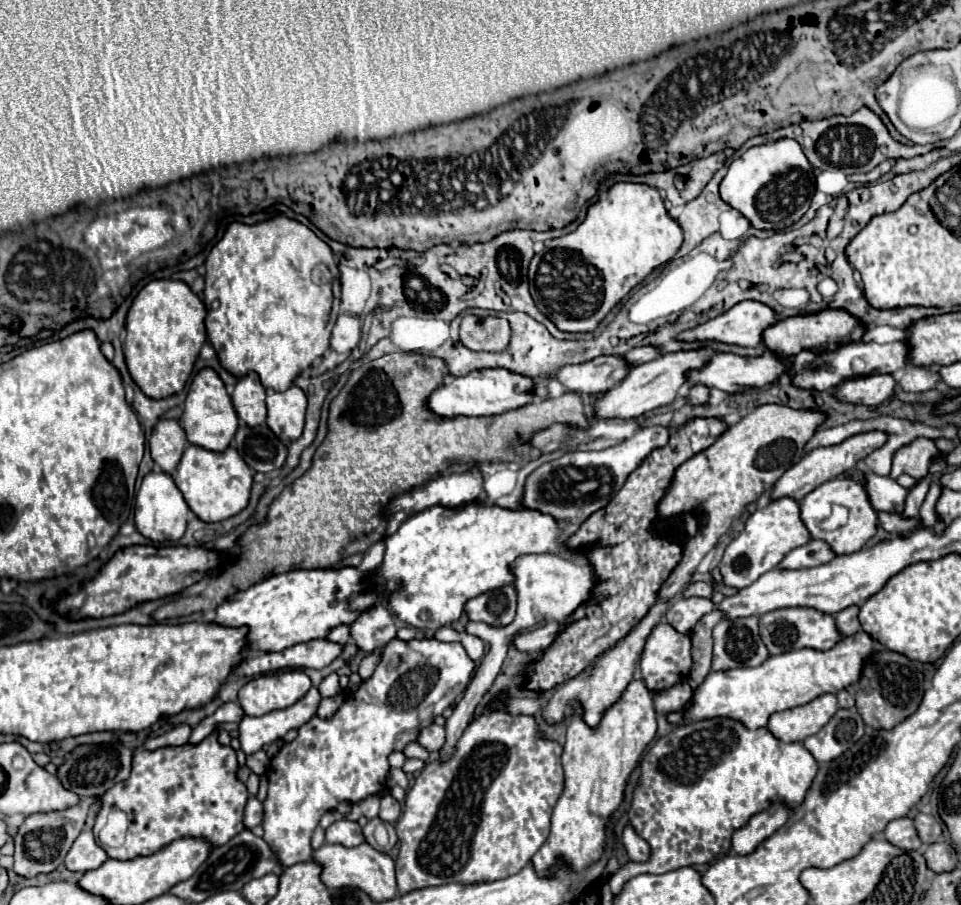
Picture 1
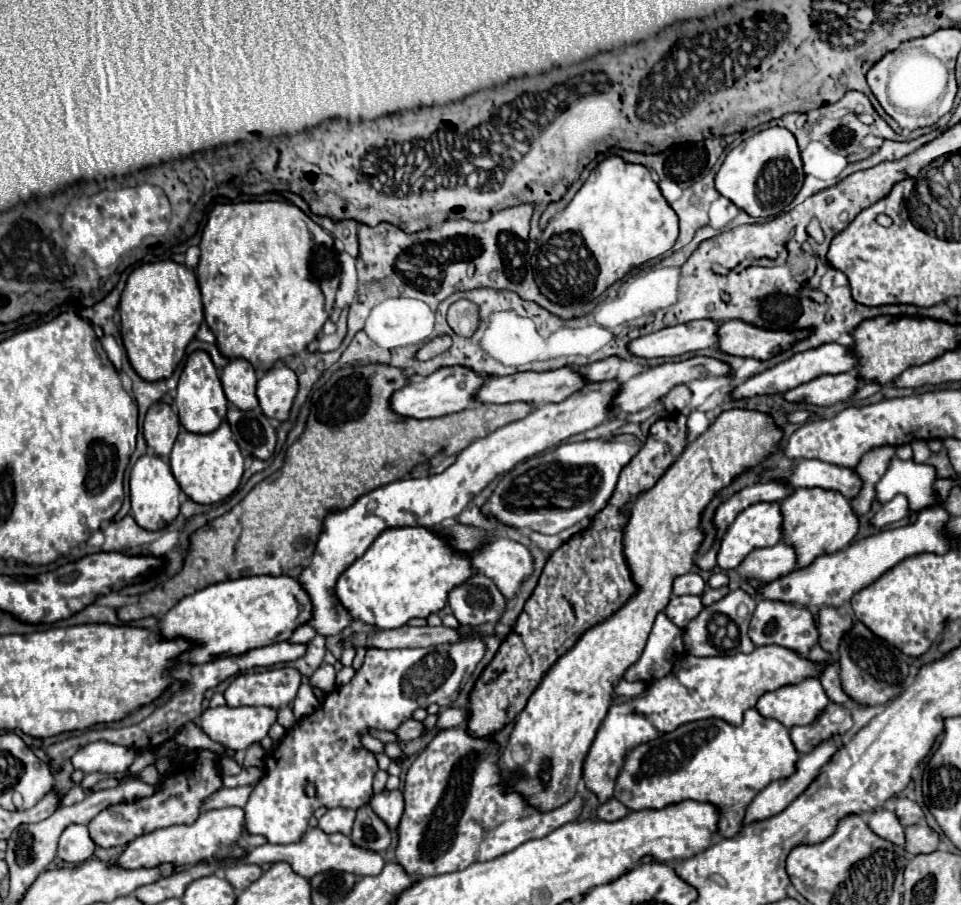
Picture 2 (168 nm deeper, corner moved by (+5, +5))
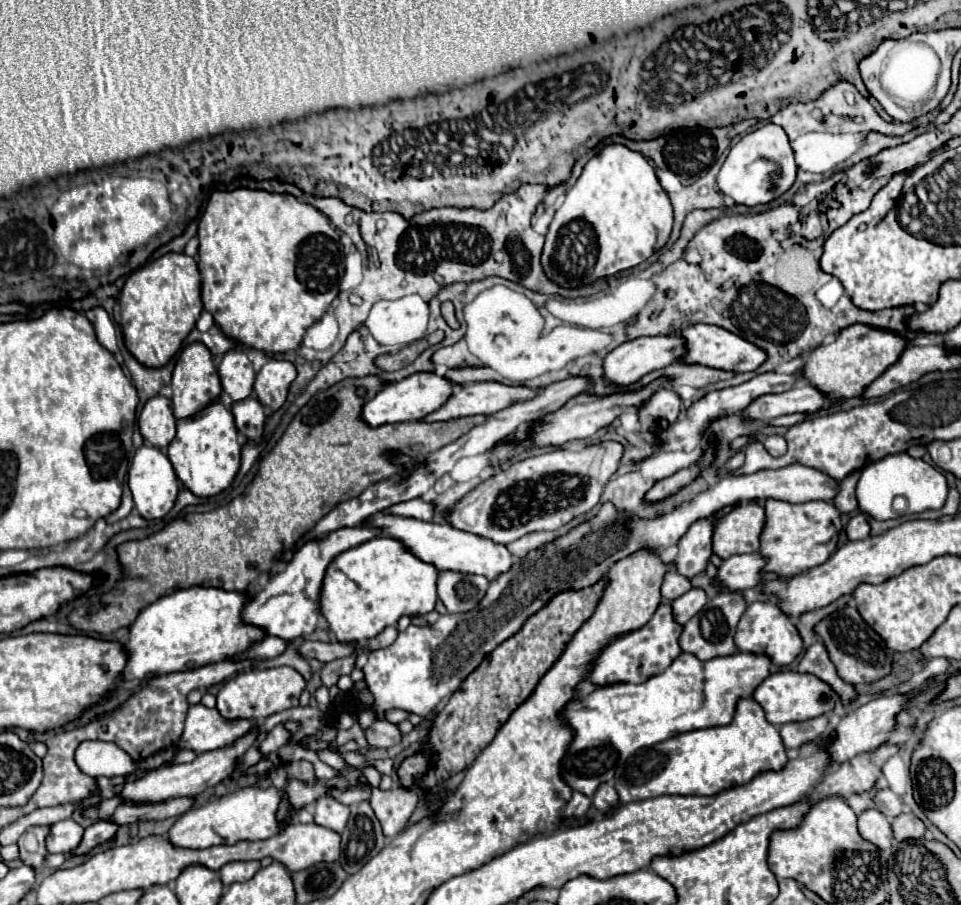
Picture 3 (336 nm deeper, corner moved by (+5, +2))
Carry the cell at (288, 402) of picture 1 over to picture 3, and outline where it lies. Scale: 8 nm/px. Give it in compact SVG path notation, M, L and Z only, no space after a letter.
M270 359L256 375L256 399L270 411L278 411L290 393L290 383L296 379L296 369L290 361Z

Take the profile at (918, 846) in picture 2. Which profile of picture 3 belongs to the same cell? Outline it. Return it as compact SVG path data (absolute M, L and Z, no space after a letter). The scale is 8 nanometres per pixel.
M902 813L892 821L894 837L896 841L908 841L908 839L922 839L926 833L926 825L914 815L914 813Z

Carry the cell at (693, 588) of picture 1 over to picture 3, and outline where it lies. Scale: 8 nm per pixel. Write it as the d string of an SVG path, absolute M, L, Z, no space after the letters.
M672 569L672 571L668 571L668 575L664 577L664 583L662 583L662 597L674 601L676 597L684 595L684 593L690 591L690 589L692 589L692 583L690 583L686 577L682 577L678 571Z

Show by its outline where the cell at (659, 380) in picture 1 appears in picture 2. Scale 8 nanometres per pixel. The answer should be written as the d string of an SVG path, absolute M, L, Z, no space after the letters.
M616 380L604 384L586 384L584 388L580 388L580 392L574 392L560 404L544 404L538 410L530 412L526 418L506 424L494 430L492 434L474 440L466 450L458 454L458 460L442 474L434 474L434 476L428 474L418 480L404 478L380 486L360 496L360 500L356 500L356 504L352 504L350 508L328 514L324 518L324 528L318 536L316 550L298 576L300 586L308 592L312 600L312 620L308 620L308 626L312 626L316 634L332 636L332 634L340 634L340 630L344 630L352 622L344 606L336 600L334 586L340 572L344 572L344 568L348 568L352 560L360 558L380 532L384 532L386 528L404 528L404 526L432 528L442 524L442 520L456 518L466 508L466 504L496 476L506 474L518 462L532 458L574 434L586 432L606 422L610 418L608 404L616 388L618 388Z

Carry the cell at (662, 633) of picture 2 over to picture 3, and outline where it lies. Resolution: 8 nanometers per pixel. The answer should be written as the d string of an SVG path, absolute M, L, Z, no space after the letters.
M662 603L652 619L638 631L628 633L626 637L622 635L612 643L612 657L610 657L610 645L604 647L604 651L598 655L592 675L588 677L596 685L608 685L608 683L644 683L652 675L658 675L660 671L666 671L676 659L682 649L678 645L678 637L682 633L682 625L678 625L672 617L670 605Z

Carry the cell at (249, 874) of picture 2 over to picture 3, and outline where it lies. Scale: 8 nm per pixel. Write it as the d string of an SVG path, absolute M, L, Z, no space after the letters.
M232 861L220 869L220 879L224 887L230 887L232 883L242 883L244 879L252 879L252 875L256 875L258 869L260 861L244 861L244 863Z

